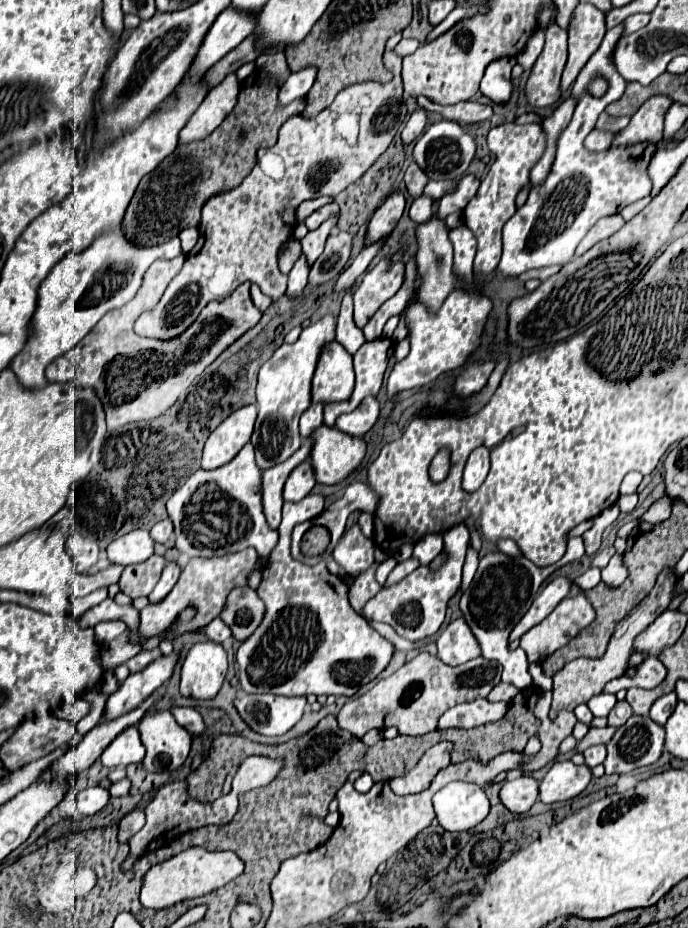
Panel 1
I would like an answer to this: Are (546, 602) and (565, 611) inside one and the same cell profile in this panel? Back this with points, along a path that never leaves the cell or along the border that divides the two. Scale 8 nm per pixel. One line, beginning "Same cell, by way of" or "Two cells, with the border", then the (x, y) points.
Two cells, with the border (520, 639), (526, 632), (529, 632), (533, 627), (542, 622), (548, 614), (551, 614), (552, 610), (564, 598), (569, 597), (570, 594)

